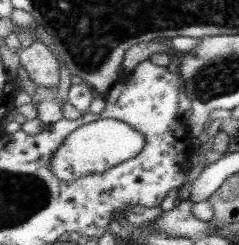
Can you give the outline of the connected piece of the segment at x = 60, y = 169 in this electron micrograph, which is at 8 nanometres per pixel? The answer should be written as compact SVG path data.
M96 119L78 127L56 149L50 168L62 182L70 182L90 172L104 172L108 168L136 157L146 145L146 136L132 126L117 123L115 119Z

